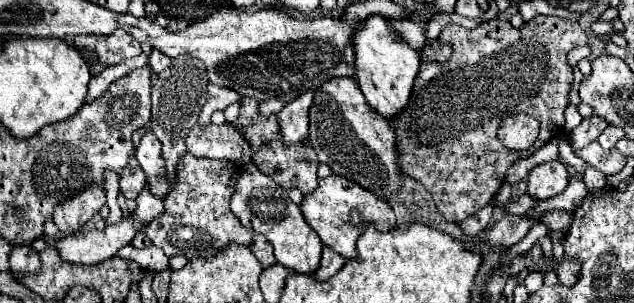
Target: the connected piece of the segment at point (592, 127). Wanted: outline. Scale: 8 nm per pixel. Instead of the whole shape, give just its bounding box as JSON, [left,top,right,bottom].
[572,115,608,149]

